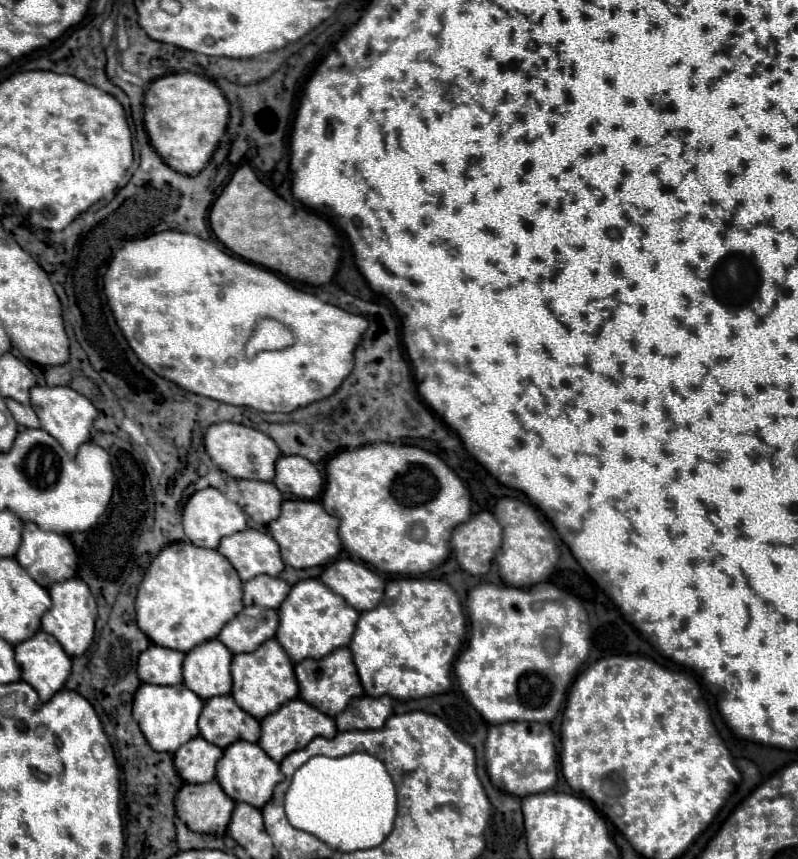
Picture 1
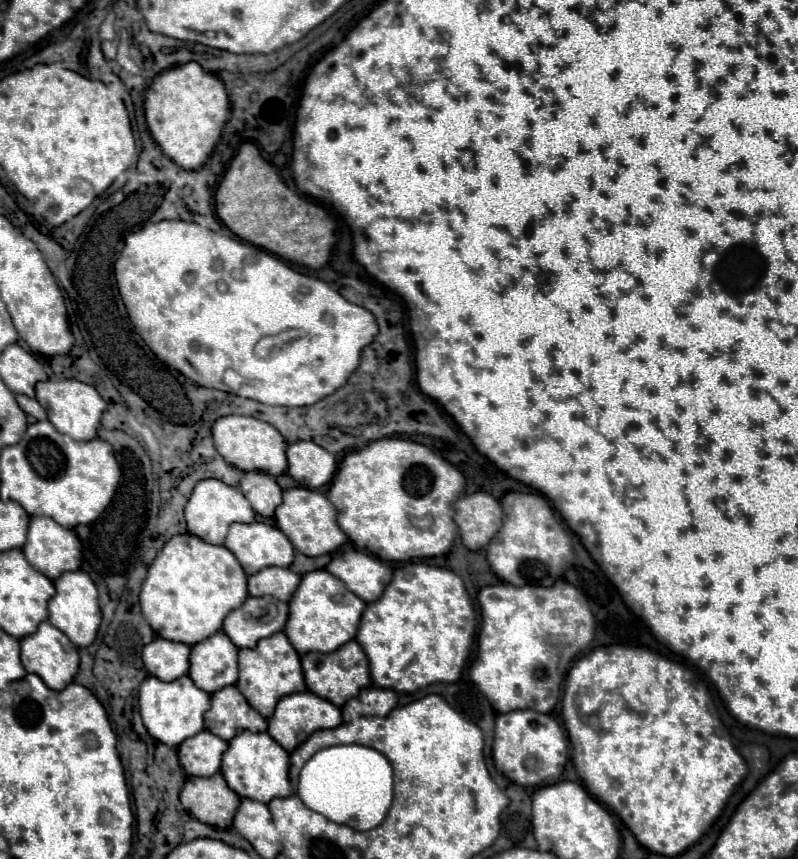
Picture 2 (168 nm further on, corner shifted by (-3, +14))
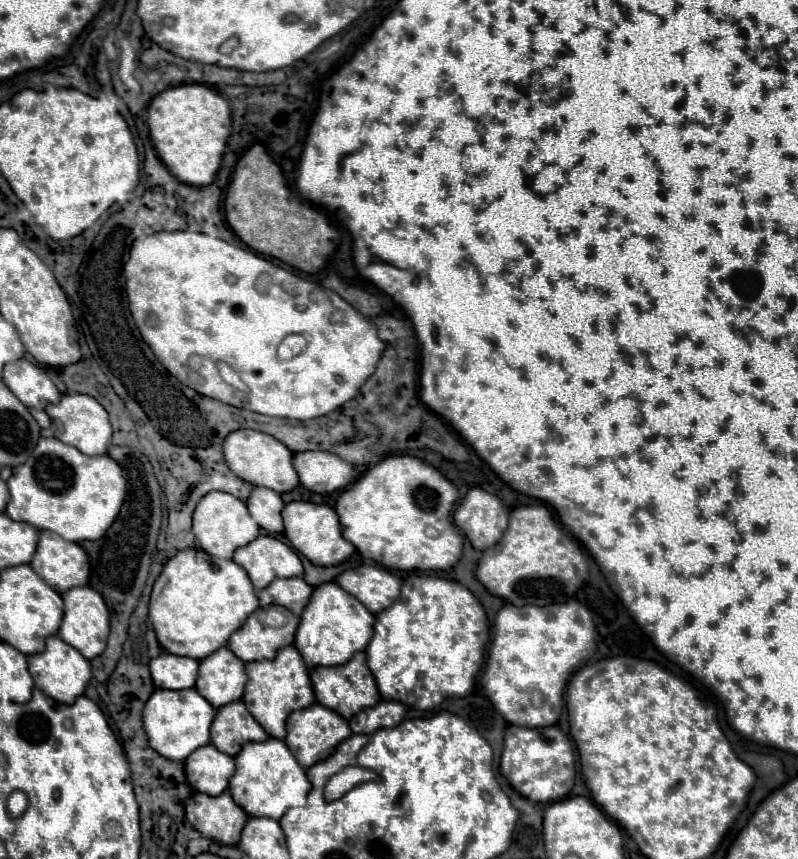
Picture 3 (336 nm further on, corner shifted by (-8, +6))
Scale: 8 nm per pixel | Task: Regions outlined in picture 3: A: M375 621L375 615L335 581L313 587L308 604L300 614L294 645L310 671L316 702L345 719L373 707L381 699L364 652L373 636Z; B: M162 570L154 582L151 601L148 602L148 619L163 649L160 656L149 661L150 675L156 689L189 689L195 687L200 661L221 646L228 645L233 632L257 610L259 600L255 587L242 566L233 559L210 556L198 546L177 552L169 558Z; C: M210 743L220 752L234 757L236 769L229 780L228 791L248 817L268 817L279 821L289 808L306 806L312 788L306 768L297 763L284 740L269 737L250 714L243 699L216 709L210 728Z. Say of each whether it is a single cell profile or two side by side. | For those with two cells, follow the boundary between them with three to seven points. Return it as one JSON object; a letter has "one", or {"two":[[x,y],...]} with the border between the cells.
{"A":{"two":[[363,651],[355,652],[343,663],[313,666],[309,670]]},"B":{"two":[[163,650],[178,655],[188,655],[199,661]]},"C":{"two":[[269,738],[247,742],[234,757]]}}

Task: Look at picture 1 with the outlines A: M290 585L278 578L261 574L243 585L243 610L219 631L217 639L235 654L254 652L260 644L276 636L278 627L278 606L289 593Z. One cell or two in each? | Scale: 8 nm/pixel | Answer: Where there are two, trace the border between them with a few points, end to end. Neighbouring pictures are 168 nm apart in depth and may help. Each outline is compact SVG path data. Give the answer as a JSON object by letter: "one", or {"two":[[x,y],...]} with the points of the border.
{"A":{"two":[[244,607],[255,604],[277,609]]}}

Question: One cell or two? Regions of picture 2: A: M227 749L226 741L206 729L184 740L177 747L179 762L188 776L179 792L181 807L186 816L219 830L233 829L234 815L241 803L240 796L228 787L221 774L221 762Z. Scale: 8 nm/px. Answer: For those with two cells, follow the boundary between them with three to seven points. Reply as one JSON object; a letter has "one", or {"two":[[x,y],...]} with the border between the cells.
{"A":{"two":[[220,771],[207,777],[200,777],[198,775],[188,776]]}}

